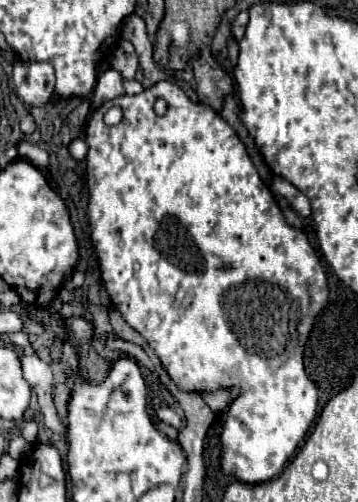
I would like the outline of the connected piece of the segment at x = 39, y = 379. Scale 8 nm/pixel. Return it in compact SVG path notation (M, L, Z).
M24 355L22 357L22 373L24 373L26 383L32 387L32 391L38 397L38 405L44 415L46 427L60 433L64 427L62 427L62 421L58 419L54 403L52 403L54 377L52 377L50 365L46 361L42 361L38 355Z

